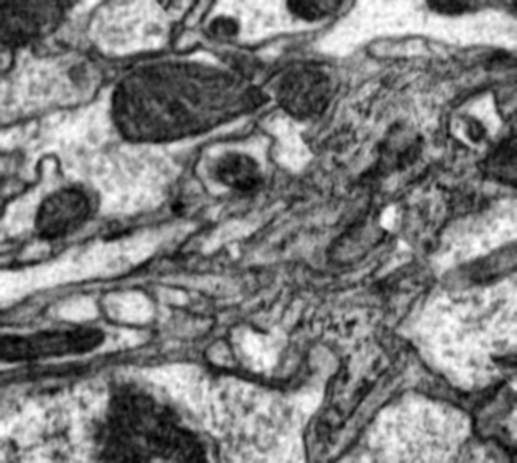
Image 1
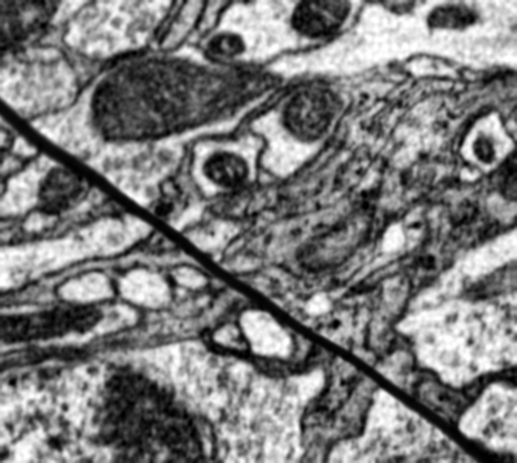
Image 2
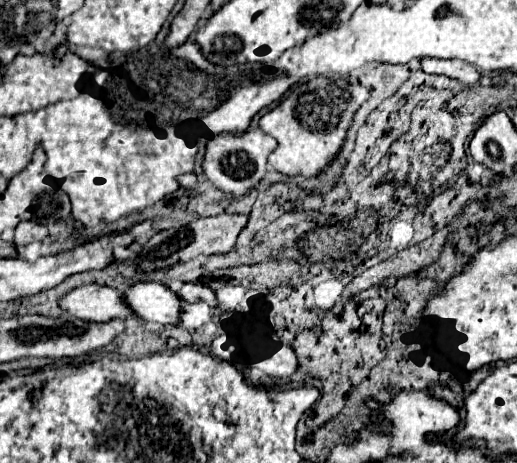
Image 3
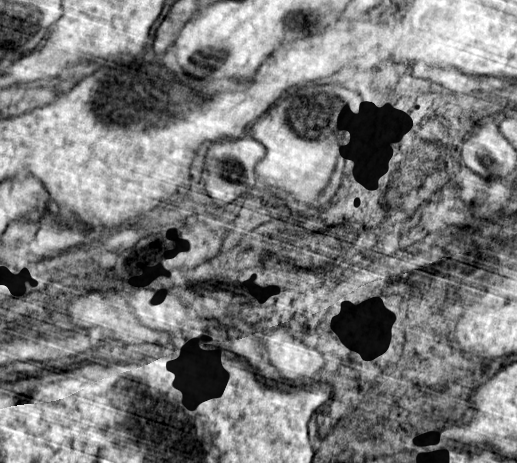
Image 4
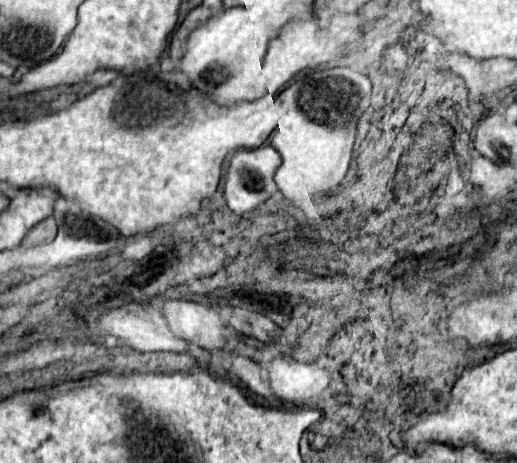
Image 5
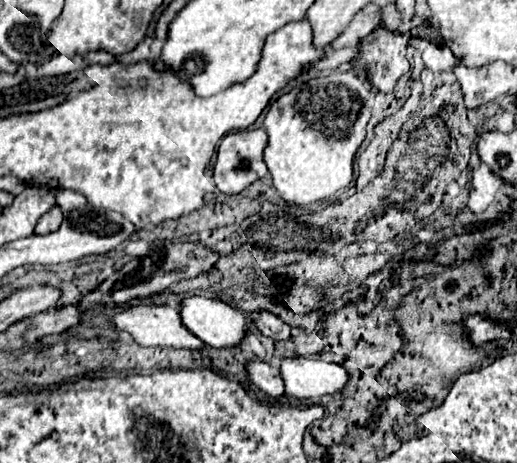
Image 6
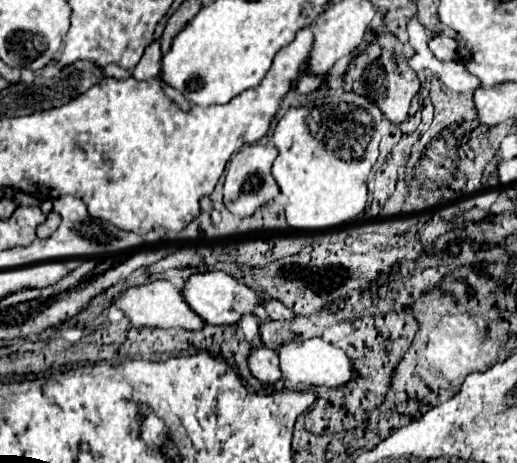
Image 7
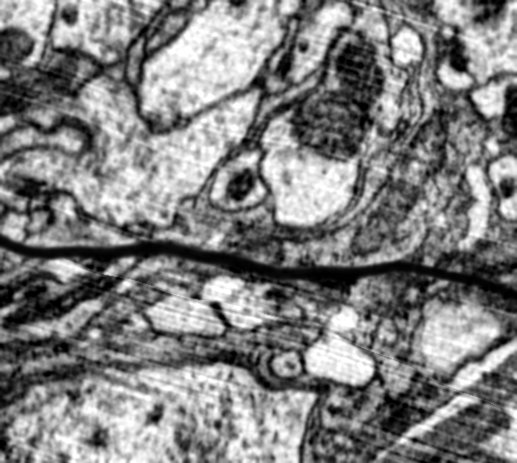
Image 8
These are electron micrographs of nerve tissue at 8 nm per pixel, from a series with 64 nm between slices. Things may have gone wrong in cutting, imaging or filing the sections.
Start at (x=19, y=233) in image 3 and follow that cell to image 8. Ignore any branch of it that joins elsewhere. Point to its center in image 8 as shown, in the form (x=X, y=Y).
(x=39, y=219)

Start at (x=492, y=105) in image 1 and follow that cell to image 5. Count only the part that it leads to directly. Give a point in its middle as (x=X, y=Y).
(x=505, y=144)

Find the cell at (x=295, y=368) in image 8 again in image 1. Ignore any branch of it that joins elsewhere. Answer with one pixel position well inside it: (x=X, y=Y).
(x=218, y=354)

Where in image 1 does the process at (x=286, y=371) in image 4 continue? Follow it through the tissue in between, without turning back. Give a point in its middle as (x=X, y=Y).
(x=248, y=345)

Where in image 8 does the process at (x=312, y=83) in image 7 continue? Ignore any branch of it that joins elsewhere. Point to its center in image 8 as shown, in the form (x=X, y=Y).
(x=274, y=83)

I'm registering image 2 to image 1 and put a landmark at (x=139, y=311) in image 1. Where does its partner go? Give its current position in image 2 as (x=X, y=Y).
(x=139, y=289)

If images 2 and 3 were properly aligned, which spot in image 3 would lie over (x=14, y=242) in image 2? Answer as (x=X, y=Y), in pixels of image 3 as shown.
(x=4, y=255)

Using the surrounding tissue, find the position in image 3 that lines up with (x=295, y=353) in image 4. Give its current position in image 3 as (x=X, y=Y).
(x=282, y=358)

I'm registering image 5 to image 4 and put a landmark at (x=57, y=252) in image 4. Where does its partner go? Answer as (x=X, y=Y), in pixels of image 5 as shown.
(x=74, y=259)

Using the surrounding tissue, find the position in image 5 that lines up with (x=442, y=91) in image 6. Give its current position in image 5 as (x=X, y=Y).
(x=445, y=86)

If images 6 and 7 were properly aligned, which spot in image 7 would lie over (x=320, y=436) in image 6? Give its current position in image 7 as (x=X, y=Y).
(x=311, y=421)

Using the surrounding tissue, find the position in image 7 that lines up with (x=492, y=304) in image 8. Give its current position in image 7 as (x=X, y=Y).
(x=498, y=312)

